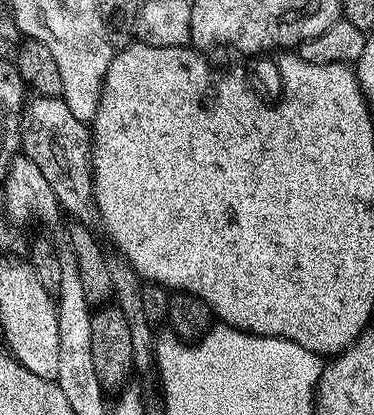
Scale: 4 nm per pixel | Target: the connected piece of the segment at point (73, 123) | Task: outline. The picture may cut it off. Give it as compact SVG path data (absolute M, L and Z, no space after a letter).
M39 96L25 101L22 110L22 143L21 151L32 162L36 162L40 174L44 174L44 179L48 181L48 186L52 186L52 194L58 200L59 209L66 212L78 222L89 221L89 216L95 215L96 209L92 201L94 197L94 176L90 166L90 150L92 147L92 132L87 121L75 118L72 110L63 100L56 96Z

